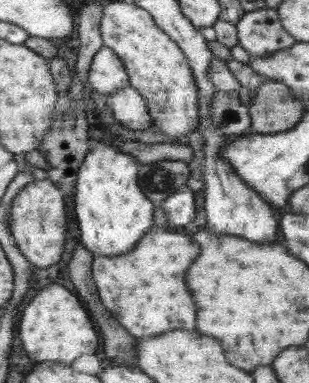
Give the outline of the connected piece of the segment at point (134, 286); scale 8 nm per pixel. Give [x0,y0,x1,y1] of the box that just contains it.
[94,227,201,336]

